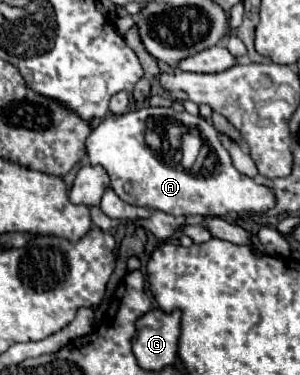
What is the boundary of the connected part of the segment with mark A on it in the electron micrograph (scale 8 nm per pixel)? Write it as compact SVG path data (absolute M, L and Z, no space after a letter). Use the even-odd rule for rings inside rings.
M141 108L127 112L123 116L109 116L99 126L93 128L87 142L87 160L89 164L105 166L111 188L119 198L131 202L133 206L147 206L151 210L163 210L173 216L225 216L229 212L263 212L275 204L275 196L271 190L253 178L241 174L233 162L229 152L223 148L217 130L207 118L191 116L187 112L175 112L173 108ZM167 118L179 118L179 122L187 122L187 126L199 126L201 136L213 140L213 152L217 156L217 164L207 174L187 172L181 164L173 164L169 156L163 156L163 144L159 140L159 122ZM143 130L157 130L157 134L143 134Z

